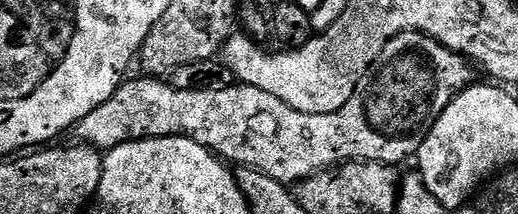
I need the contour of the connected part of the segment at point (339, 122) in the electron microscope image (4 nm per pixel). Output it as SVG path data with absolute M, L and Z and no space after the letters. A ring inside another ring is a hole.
M405 31L387 41L384 45L384 53L380 53L380 57L370 69L370 74L360 81L356 93L352 93L352 97L348 97L348 105L336 109L336 113L328 113L327 115L300 113L296 109L292 109L292 105L284 105L284 101L280 101L280 97L272 97L272 93L264 93L264 89L256 89L255 87L247 87L245 85L221 87L215 91L181 91L170 86L169 82L163 81L161 78L141 77L142 79L132 80L133 78L131 78L129 81L123 82L122 86L116 89L116 93L112 93L112 97L108 97L108 101L104 101L104 105L92 109L92 113L88 113L88 117L81 119L72 128L72 135L75 135L73 138L77 142L86 143L88 146L95 147L103 153L137 139L173 139L175 137L191 139L200 145L204 145L209 151L213 151L215 155L221 157L227 164L237 165L238 167L250 167L253 171L264 173L281 183L297 185L302 180L314 175L316 171L326 171L328 168L336 167L340 163L361 161L364 163L402 165L405 159L413 160L417 156L418 150L424 145L426 135L432 129L432 125L436 125L440 113L444 113L444 109L448 109L451 101L475 82L474 71L476 72L475 64L471 63L465 55L448 49L440 41L428 37L422 31Z

